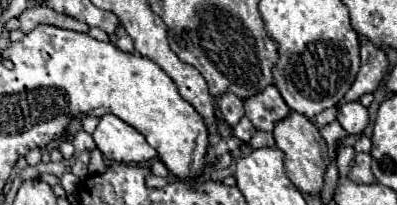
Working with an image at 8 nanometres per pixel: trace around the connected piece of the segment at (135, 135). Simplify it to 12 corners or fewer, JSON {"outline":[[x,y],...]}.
{"outline":[[102,116],[92,136],[110,160],[142,164],[156,150],[134,126]]}

